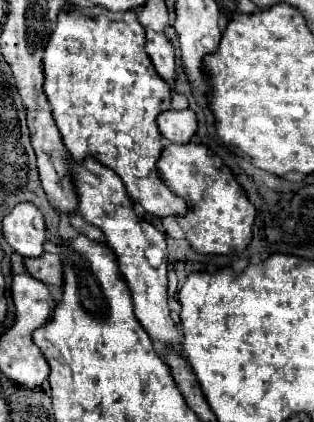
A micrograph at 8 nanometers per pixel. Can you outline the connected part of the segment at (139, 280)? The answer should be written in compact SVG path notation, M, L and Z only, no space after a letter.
M88 157L84 163L72 161L72 171L74 171L74 185L78 191L78 211L80 215L102 229L106 235L106 241L110 249L114 251L118 259L118 267L124 273L126 285L130 289L132 301L134 301L134 315L140 321L140 325L146 329L150 339L168 345L172 349L182 349L182 331L174 325L170 319L168 311L168 295L166 295L166 267L167 243L164 235L146 223L144 219L138 219L132 201L126 195L126 189L116 173L100 165L96 159Z

